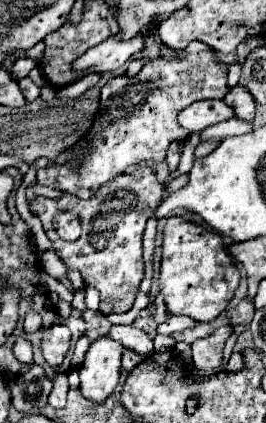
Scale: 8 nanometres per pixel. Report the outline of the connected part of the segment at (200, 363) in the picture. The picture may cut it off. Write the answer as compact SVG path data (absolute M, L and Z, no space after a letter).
M218 327L210 337L196 340L192 345L192 358L196 369L212 371L223 360L226 339L232 335L232 327Z

